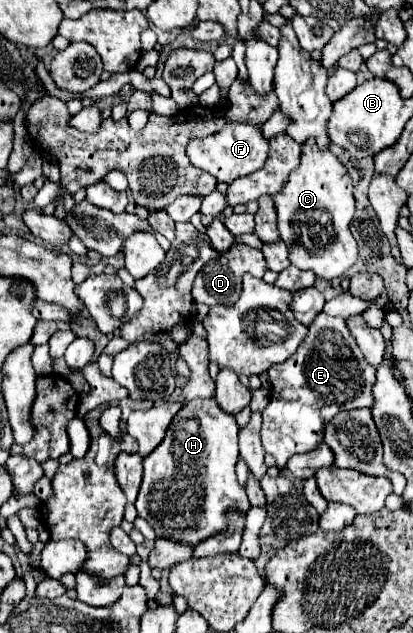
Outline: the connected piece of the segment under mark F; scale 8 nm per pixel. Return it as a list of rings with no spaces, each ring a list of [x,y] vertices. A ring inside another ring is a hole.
[[[229,121],[215,135],[191,140],[187,147],[187,155],[195,167],[209,171],[217,181],[231,183],[237,177],[249,175],[263,167],[263,163],[269,155],[269,143],[261,135],[261,129],[257,125],[243,123],[243,121]]]

